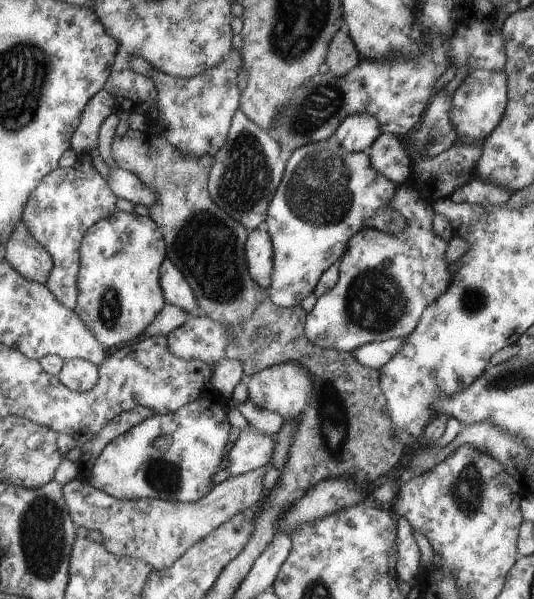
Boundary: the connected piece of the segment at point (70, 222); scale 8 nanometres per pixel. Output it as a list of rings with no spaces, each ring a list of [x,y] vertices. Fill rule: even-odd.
[[[82,154],[70,167],[57,167],[47,176],[24,208],[22,220],[41,246],[52,255],[54,267],[45,281],[62,305],[74,310],[79,302],[80,246],[88,230],[100,220],[107,220],[117,209],[118,196],[92,163],[92,154]]]

